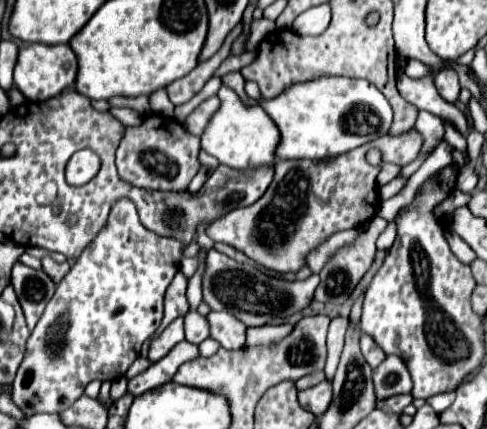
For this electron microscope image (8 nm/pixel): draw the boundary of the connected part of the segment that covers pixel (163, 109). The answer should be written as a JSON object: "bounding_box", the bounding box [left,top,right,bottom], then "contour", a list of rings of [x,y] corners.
{"bounding_box":[148,88,174,116],"contour":[[[164,88],[150,94],[148,100],[150,100],[150,108],[154,114],[160,114],[160,116],[172,116],[174,114],[174,104],[170,102],[168,92]]]}

